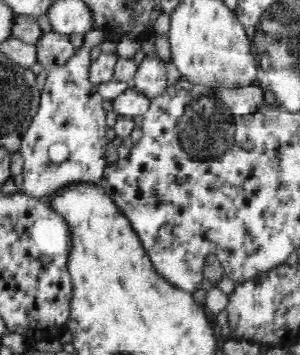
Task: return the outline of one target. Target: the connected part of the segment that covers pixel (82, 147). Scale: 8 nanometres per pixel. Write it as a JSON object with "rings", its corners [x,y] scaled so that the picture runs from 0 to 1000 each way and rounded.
{"rings":[[[320,82],[280,99],[277,127],[253,155],[207,189],[173,194],[133,256],[133,307],[113,324],[100,358],[70,397],[80,445],[67,538],[87,549],[167,566],[207,532],[240,521],[297,515],[340,521],[353,465],[353,315],[340,304],[343,276],[293,228],[293,192],[307,172],[303,138],[343,115],[343,85]]]}

